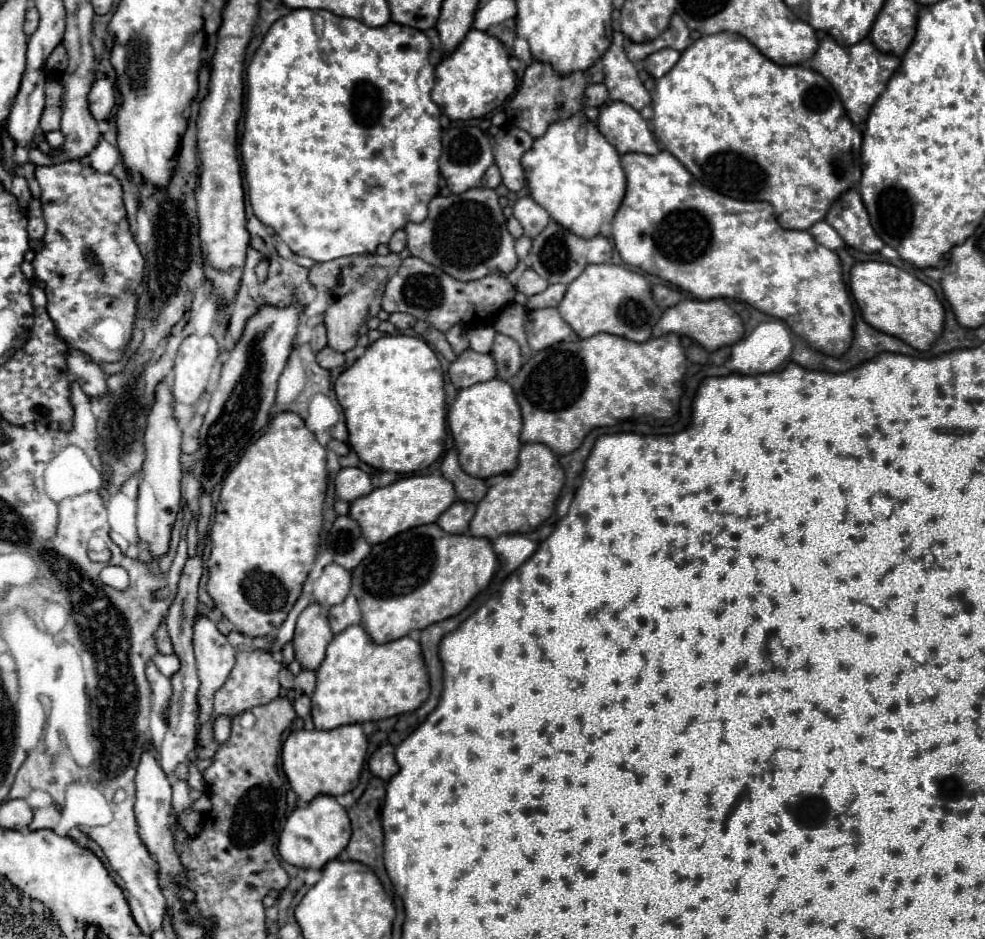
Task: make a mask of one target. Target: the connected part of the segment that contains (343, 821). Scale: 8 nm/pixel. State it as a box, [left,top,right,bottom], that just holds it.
[279,795,351,869]

